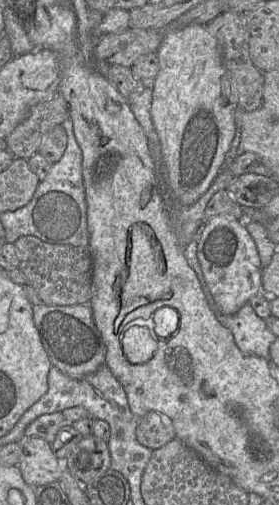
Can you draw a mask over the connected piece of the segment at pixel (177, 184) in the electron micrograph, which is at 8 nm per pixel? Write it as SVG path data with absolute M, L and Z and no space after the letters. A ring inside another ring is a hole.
M191 24L169 29L157 51L159 72L152 89L151 119L159 137L168 183L180 207L195 203L210 187L236 134L236 97L233 94L221 50L207 25Z

